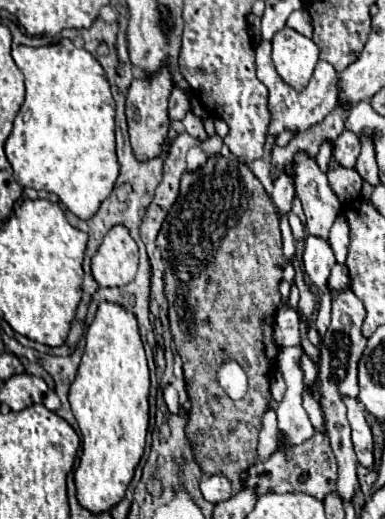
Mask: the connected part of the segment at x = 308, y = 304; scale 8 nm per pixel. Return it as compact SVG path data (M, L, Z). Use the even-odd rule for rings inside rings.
M294 259L294 267L296 267L296 285L300 287L300 301L298 301L298 311L300 311L300 317L310 317L312 311L314 311L314 295L310 291L310 287L306 285L302 273L300 273L300 265L296 263Z

